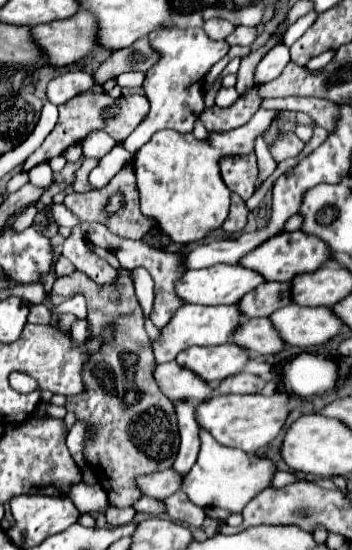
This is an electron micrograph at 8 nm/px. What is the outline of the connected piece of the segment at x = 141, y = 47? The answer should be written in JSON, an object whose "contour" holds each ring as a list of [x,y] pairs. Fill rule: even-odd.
{"contour":[[[140,38],[130,48],[112,52],[112,56],[92,74],[92,78],[98,86],[102,86],[108,80],[120,76],[122,72],[130,72],[130,70],[146,72],[156,60],[158,60],[158,54],[150,48],[148,38]]]}

